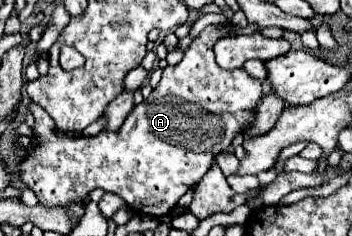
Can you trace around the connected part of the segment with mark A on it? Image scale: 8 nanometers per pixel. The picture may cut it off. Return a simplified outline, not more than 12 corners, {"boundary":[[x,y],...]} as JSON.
{"boundary":[[208,25],[124,125],[68,137],[38,105],[40,205],[96,187],[162,217],[254,121],[262,83]]}

